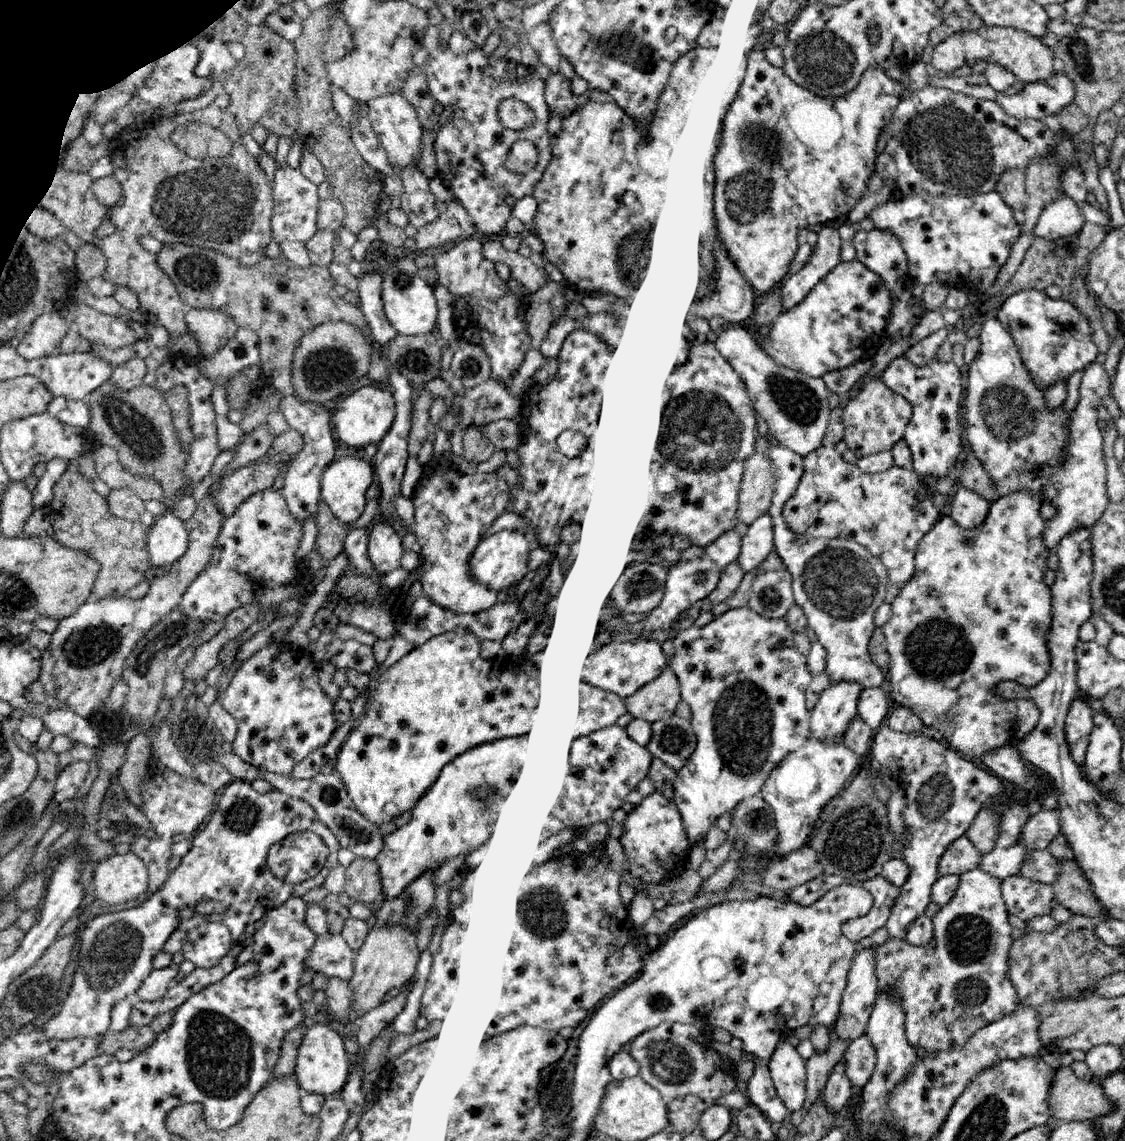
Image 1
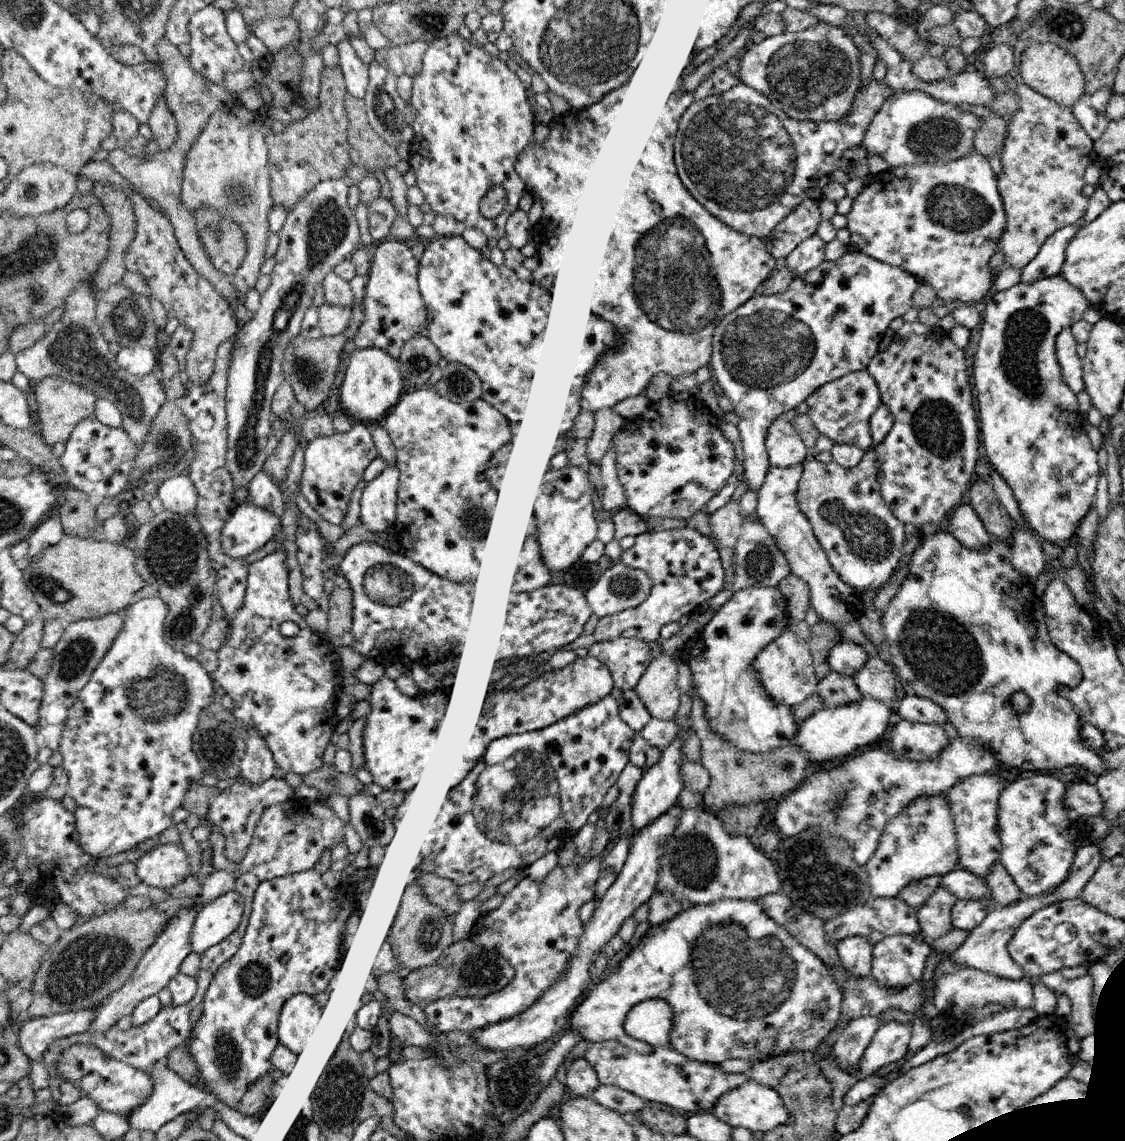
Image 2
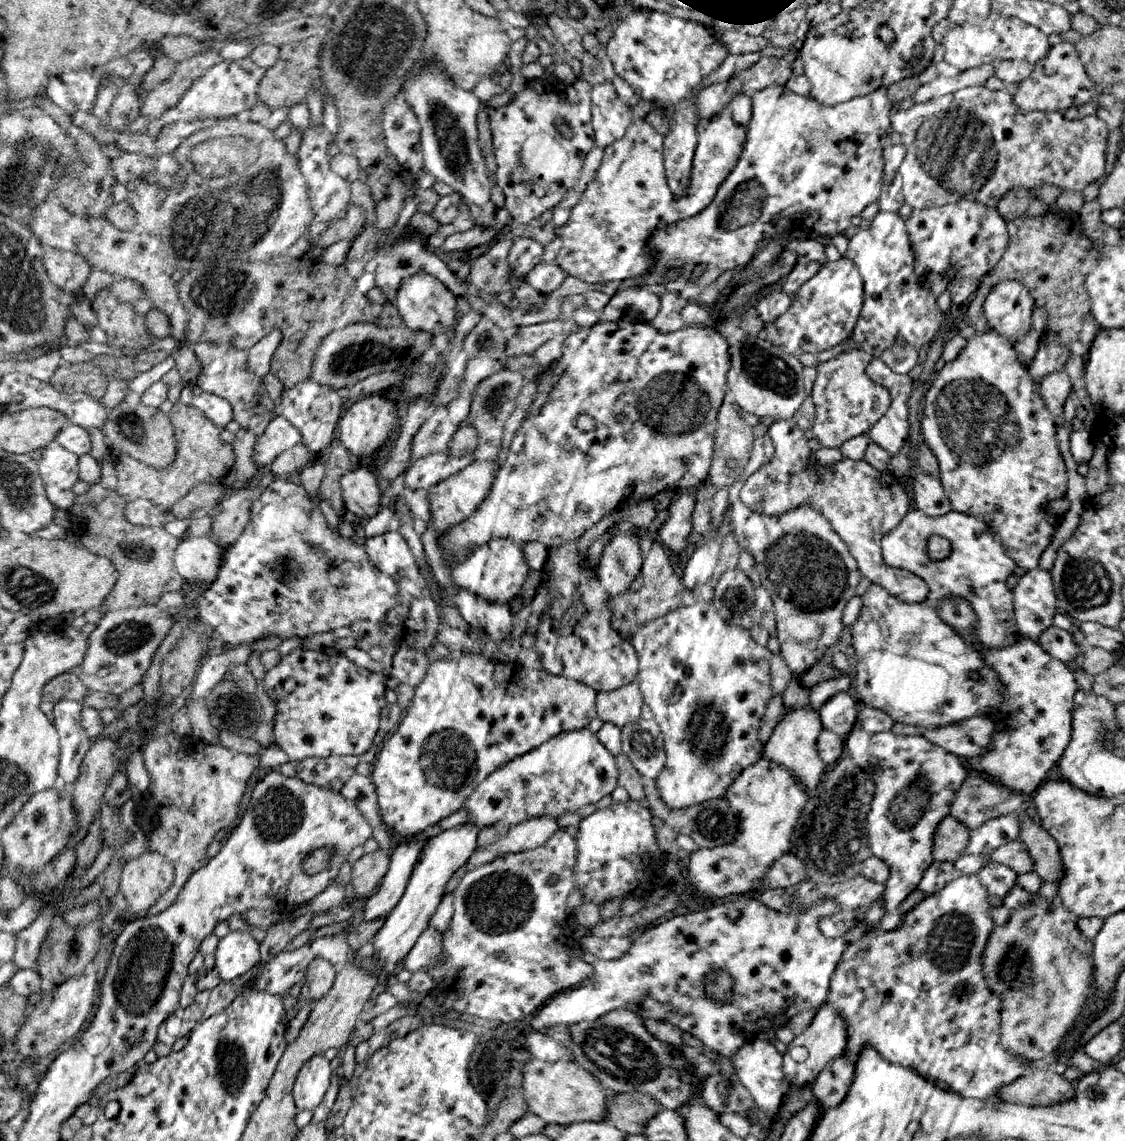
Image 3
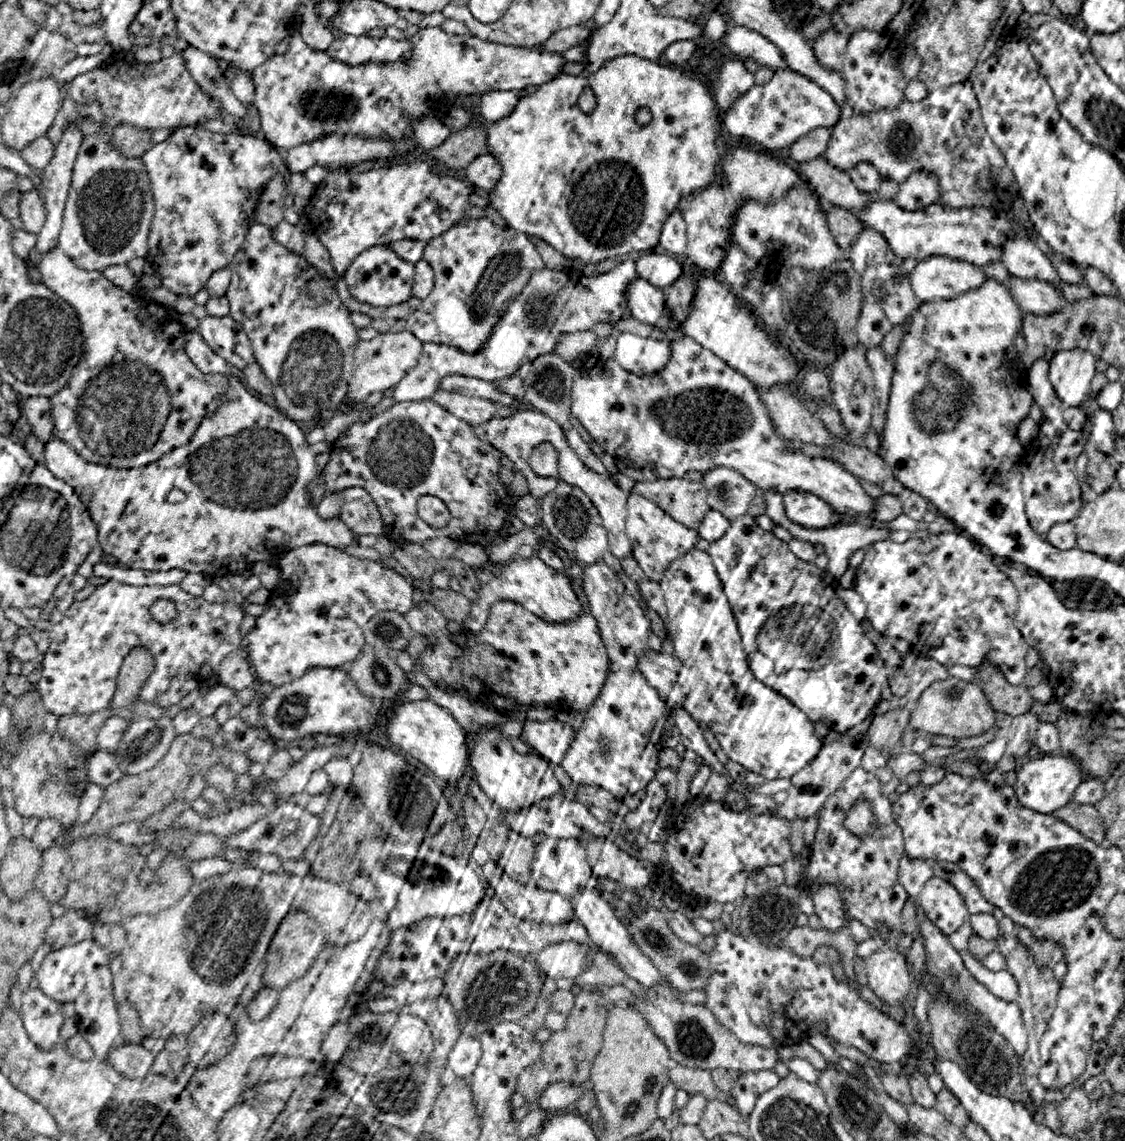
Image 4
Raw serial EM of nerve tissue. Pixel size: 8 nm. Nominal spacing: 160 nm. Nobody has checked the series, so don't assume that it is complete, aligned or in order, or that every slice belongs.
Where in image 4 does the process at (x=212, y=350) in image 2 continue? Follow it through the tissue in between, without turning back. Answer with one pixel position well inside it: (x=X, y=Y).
(x=203, y=956)

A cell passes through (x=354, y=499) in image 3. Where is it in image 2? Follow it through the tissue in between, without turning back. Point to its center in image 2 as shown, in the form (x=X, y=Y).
(x=332, y=466)

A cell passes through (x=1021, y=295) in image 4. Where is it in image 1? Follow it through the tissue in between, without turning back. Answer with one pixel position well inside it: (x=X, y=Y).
(x=836, y=1094)

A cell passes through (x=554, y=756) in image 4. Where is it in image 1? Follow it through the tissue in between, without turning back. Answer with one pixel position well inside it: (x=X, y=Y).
(x=385, y=546)

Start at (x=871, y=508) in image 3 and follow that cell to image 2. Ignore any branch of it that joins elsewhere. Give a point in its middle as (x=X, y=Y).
(x=864, y=540)

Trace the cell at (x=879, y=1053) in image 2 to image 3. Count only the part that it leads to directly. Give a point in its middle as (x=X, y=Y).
(x=831, y=1087)

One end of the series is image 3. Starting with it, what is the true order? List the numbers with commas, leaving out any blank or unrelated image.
3, 1, 4, 2

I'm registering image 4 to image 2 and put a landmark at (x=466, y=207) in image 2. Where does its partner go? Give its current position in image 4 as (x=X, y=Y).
(x=207, y=652)

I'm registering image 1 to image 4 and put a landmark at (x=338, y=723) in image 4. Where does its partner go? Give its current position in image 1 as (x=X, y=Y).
(x=378, y=311)

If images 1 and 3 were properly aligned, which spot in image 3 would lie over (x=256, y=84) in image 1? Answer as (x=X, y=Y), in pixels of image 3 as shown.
(x=289, y=91)

